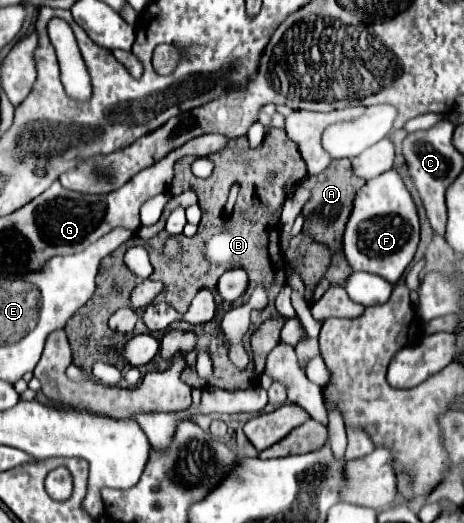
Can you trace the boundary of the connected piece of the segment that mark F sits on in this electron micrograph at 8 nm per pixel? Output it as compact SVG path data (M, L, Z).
M395 168L369 180L355 196L353 212L343 236L343 250L353 270L365 270L397 284L411 264L419 244L419 214L411 192Z

